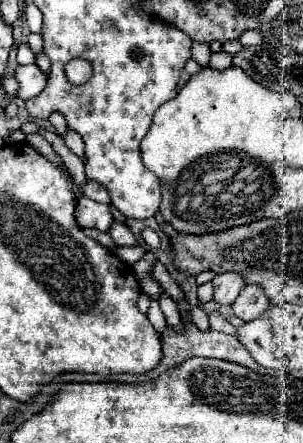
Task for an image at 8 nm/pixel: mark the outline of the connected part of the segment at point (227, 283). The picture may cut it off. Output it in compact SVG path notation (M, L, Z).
M232 272L218 274L212 284L214 284L214 302L216 304L232 304L236 300L236 296L240 294L240 290L244 288L242 278L234 276Z

